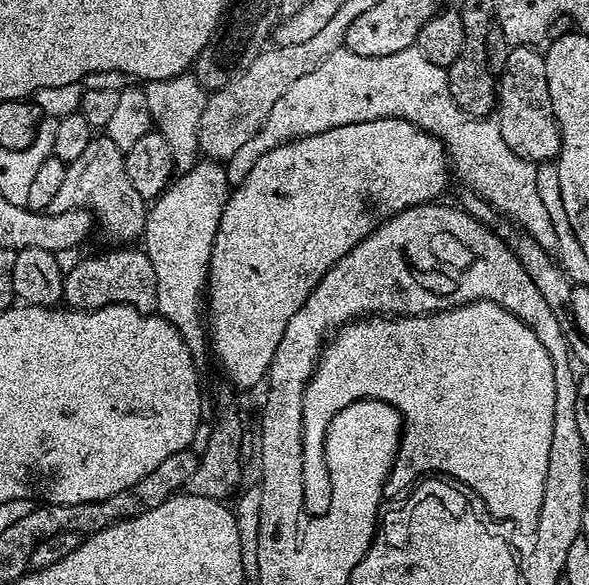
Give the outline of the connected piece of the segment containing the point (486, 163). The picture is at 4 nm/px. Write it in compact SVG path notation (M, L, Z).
M343 46L335 50L335 54L327 58L327 62L319 62L319 66L311 70L311 74L303 74L303 78L291 82L283 98L279 98L279 102L271 106L271 114L267 114L267 122L259 126L255 138L249 139L244 146L239 146L239 150L235 150L233 157L227 161L230 185L241 184L243 178L251 174L251 166L255 166L255 162L259 162L259 158L263 158L267 150L275 150L275 146L286 144L288 140L331 130L335 126L371 122L379 118L399 118L411 122L416 128L430 132L435 139L445 145L448 163L455 172L457 167L457 172L465 179L466 185L476 189L477 193L484 200L488 200L494 208L504 212L518 228L528 232L531 238L535 238L535 242L539 242L539 246L550 250L556 249L555 226L551 226L551 214L547 214L543 198L539 198L539 186L535 183L537 164L517 156L515 150L507 146L507 142L503 140L500 123L496 119L468 116L457 105L455 98L451 98L448 71L435 66L435 62L431 62L431 58L424 56L421 49L416 46L386 56L355 54L350 48Z

